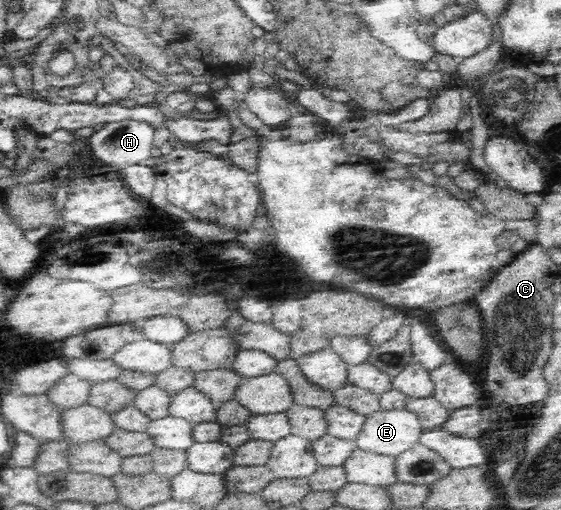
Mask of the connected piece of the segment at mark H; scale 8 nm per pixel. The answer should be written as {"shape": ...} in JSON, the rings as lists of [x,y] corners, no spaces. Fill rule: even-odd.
{"shape":[[[124,119],[124,121],[116,121],[101,125],[96,131],[86,139],[96,158],[101,159],[106,165],[117,168],[119,172],[120,165],[130,167],[132,165],[144,164],[145,160],[154,154],[154,146],[152,145],[153,137],[156,129],[146,121],[135,121],[135,119]]]}

